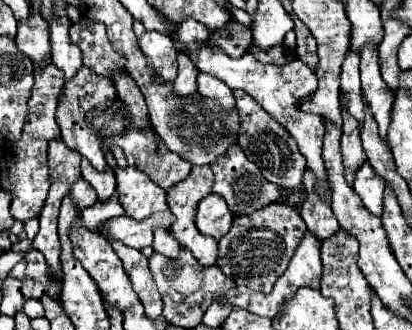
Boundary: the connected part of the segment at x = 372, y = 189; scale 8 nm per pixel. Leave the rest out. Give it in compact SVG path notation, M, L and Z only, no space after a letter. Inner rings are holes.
M368 162L362 164L362 170L358 170L358 178L354 178L354 192L362 198L366 210L374 216L382 216L384 212L384 188L386 184L378 174L374 174L372 166Z

